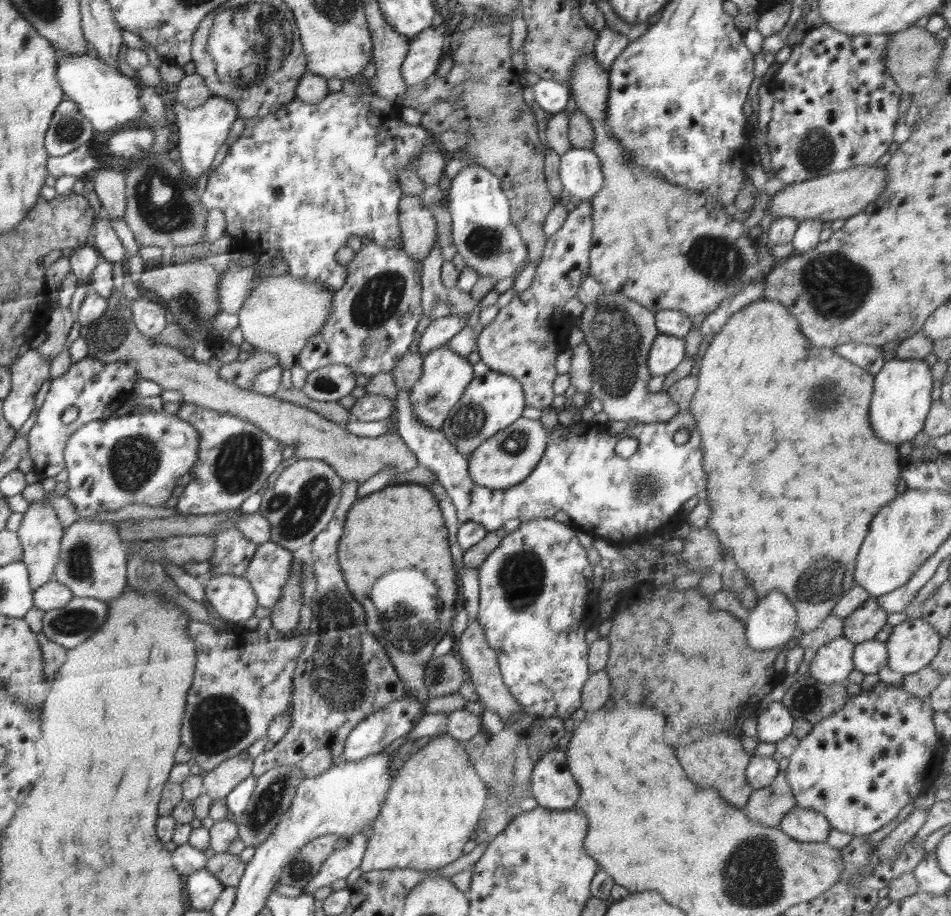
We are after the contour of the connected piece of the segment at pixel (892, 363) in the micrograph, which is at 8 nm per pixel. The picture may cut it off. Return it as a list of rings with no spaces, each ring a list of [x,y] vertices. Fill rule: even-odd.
[[[890,359],[875,374],[873,395],[869,408],[869,419],[872,430],[880,440],[888,443],[912,441],[923,426],[932,406],[930,393],[934,388],[931,368],[923,359],[900,360]]]

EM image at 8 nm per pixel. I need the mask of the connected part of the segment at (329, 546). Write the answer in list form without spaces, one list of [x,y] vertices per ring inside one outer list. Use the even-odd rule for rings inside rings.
[[[343,481],[340,500],[328,526],[317,534],[312,540],[313,573],[316,579],[316,588],[311,598],[311,611],[313,612],[313,626],[310,627],[310,638],[305,649],[298,657],[296,669],[292,678],[292,697],[290,708],[291,725],[284,738],[272,750],[263,752],[253,759],[252,776],[262,776],[278,765],[296,765],[306,758],[312,751],[331,747],[334,743],[344,741],[353,728],[370,714],[386,708],[390,702],[400,700],[406,696],[405,683],[395,672],[394,665],[387,655],[388,649],[368,629],[365,610],[352,596],[347,587],[338,557],[338,543],[343,535],[346,515],[357,501],[359,482]]]

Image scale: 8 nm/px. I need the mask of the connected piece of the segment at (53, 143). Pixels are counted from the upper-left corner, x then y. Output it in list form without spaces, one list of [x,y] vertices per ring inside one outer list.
[[[62,100],[46,131],[44,148],[48,156],[65,155],[87,144],[95,134],[95,128],[81,113],[79,106],[74,101]]]

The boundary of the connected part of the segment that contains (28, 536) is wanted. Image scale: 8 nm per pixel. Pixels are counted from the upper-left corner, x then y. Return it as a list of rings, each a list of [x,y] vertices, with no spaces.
[[[43,501],[30,503],[17,530],[17,535],[20,537],[24,549],[24,561],[28,565],[29,580],[32,582],[34,592],[38,587],[54,580],[54,572],[60,562],[61,540],[64,536],[64,530],[56,515],[53,505],[46,505]]]

